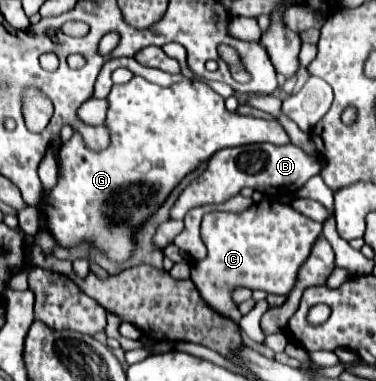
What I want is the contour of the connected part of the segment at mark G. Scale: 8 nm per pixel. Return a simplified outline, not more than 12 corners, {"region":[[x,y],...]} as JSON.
{"region":[[187,78],[113,86],[109,148],[75,136],[45,200],[61,246],[131,256],[213,152],[291,142]]}

